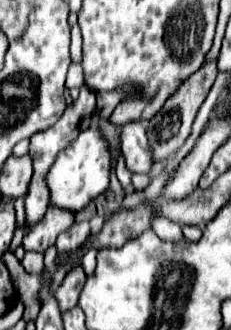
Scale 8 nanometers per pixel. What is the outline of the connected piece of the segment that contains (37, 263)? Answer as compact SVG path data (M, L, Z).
M26 251L24 259L22 259L22 267L28 273L40 273L44 269L44 255L38 251Z

